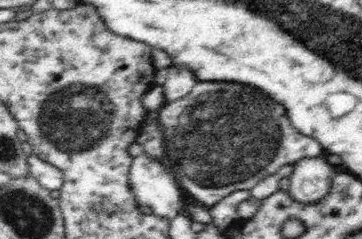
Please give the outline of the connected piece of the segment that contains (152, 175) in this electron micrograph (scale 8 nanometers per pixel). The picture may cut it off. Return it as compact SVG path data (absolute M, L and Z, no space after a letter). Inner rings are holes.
M145 153L133 157L128 186L136 196L136 203L148 205L156 216L169 221L184 212L184 191L170 170L158 159Z

